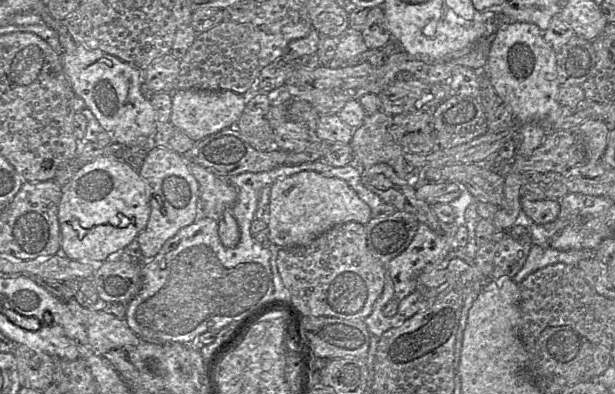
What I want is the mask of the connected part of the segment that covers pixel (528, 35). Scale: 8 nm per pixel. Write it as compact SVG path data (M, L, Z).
M513 22L495 33L487 61L487 74L499 98L510 108L523 135L516 157L530 156L548 132L557 131L552 130L552 125L562 113L562 106L557 101L560 88L557 53L544 40L537 25Z

